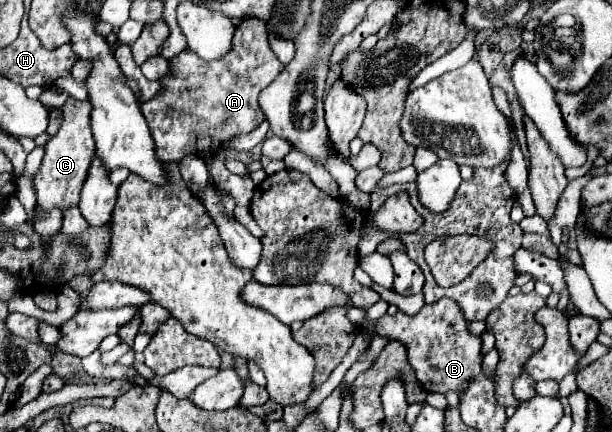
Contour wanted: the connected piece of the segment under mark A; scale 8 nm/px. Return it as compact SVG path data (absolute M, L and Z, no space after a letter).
M245 19L237 25L233 49L227 57L203 61L187 49L169 61L173 75L165 77L163 91L141 107L155 139L157 155L165 163L179 163L185 153L219 153L225 141L249 133L263 123L265 115L257 97L283 69L265 33L263 21Z

